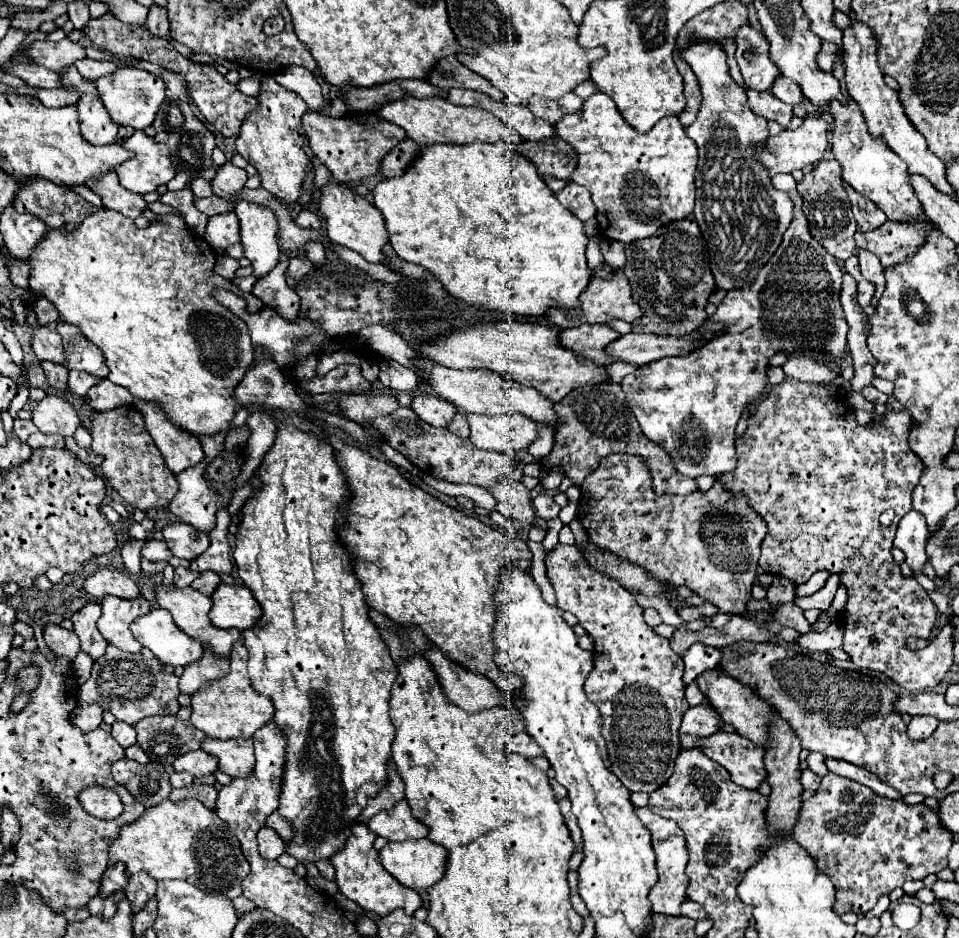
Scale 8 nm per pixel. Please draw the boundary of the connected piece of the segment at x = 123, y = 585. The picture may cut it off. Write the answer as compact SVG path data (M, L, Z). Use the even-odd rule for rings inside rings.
M102 567L94 575L90 575L84 581L84 589L96 599L104 599L104 595L114 595L132 601L138 599L140 595L136 581L128 573L122 573L118 569L108 569L108 567Z

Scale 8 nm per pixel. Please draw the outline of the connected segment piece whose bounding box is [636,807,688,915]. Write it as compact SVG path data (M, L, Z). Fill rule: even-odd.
M636 807L638 819L652 831L652 847L656 853L656 867L658 867L658 883L650 889L650 903L654 913L662 915L680 915L680 903L686 899L686 885L688 877L684 873L686 863L688 863L688 853L686 853L686 843L684 843L684 833L672 819L664 819L656 813L652 813L648 807Z

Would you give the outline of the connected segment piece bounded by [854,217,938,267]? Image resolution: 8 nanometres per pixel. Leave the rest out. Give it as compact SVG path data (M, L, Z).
M928 217L908 219L908 221L892 221L888 219L884 225L880 225L874 231L868 233L856 233L856 249L866 249L874 253L882 267L894 267L898 263L904 263L920 251L928 235L936 231L938 227Z

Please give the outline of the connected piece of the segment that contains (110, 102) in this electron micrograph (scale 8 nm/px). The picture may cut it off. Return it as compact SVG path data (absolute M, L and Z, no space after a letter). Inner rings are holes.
M120 65L118 71L110 73L110 75L102 75L98 81L98 93L100 99L104 103L104 107L108 109L108 113L112 115L112 119L116 119L116 123L120 125L132 125L134 129L146 129L154 117L156 111L160 107L160 103L164 101L164 81L144 69L136 69L136 67L126 67Z

